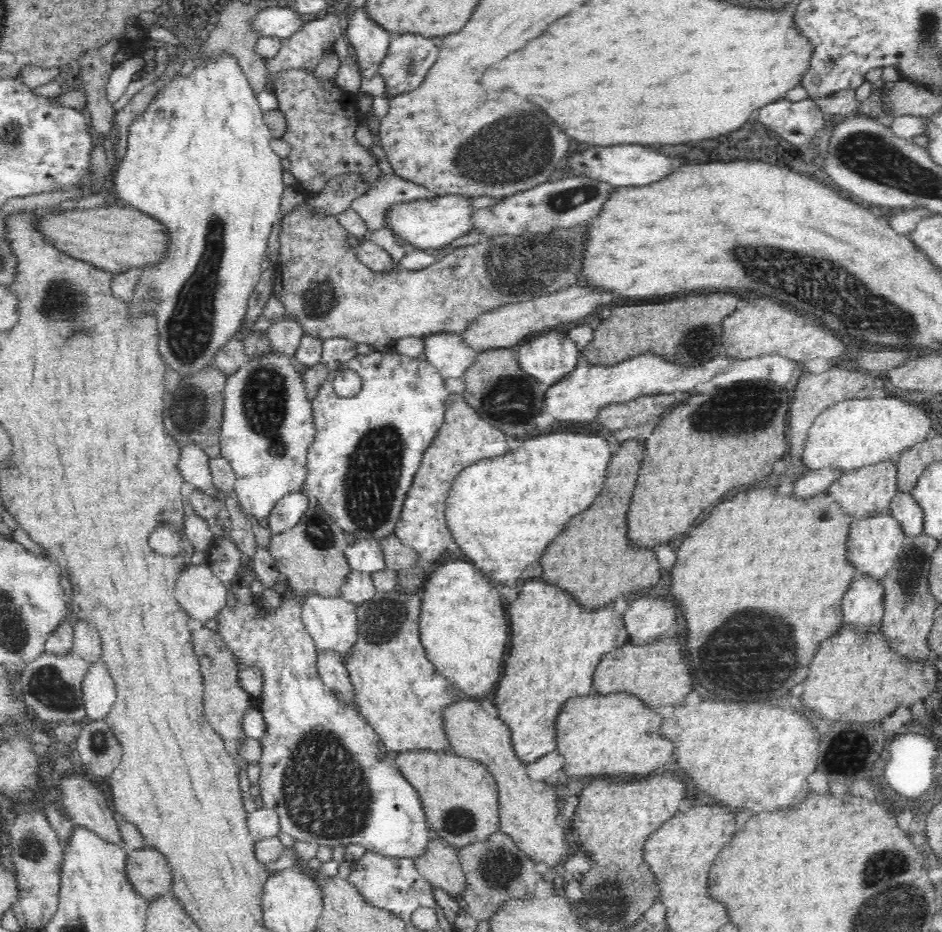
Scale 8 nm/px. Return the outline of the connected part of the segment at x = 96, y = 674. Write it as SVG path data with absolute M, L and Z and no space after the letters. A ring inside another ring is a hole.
M104 661L91 663L83 681L83 698L90 720L105 720L110 715L117 691Z

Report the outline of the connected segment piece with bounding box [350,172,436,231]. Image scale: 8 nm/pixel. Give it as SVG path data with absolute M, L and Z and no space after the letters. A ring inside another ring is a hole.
M384 174L362 196L350 201L350 207L364 218L369 231L386 227L385 211L398 202L408 202L417 199L431 200L436 194L422 185L404 180L396 174Z

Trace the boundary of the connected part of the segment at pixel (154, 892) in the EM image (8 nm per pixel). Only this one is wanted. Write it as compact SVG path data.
M147 846L127 853L125 873L132 890L138 896L141 896L146 904L152 904L154 900L164 898L164 896L171 894L173 876L170 865L162 854Z

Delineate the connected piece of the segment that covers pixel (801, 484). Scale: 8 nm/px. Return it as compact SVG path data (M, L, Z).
M836 467L807 468L803 476L794 483L792 495L803 499L826 492L829 486L843 474L842 469Z

